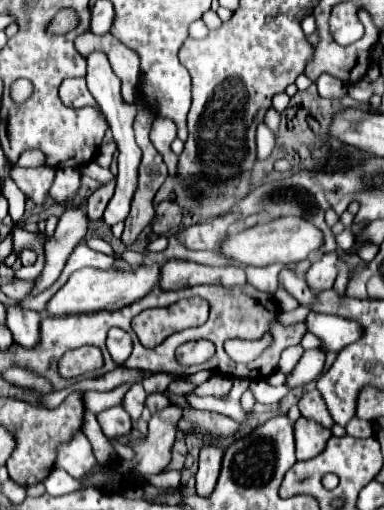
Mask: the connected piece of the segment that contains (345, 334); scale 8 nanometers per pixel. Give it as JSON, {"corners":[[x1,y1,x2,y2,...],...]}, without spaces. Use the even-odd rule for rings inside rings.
{"corners":[[309,313,305,319,307,331,311,331,321,341,321,351,341,351,345,345,361,337,361,329,355,321,347,321,337,315]]}

